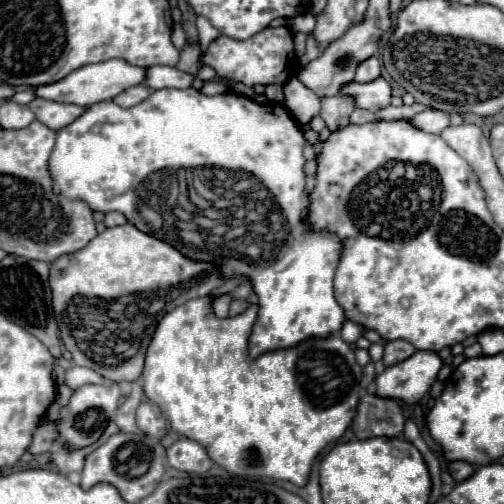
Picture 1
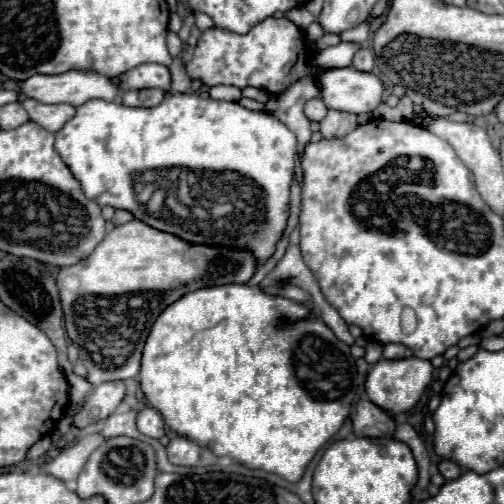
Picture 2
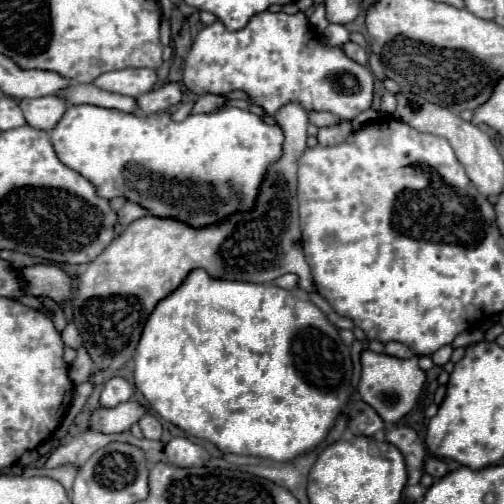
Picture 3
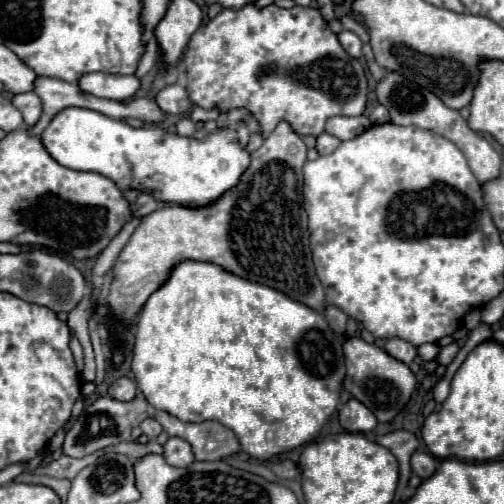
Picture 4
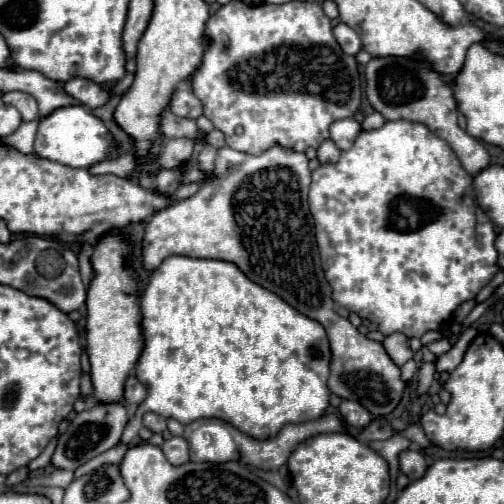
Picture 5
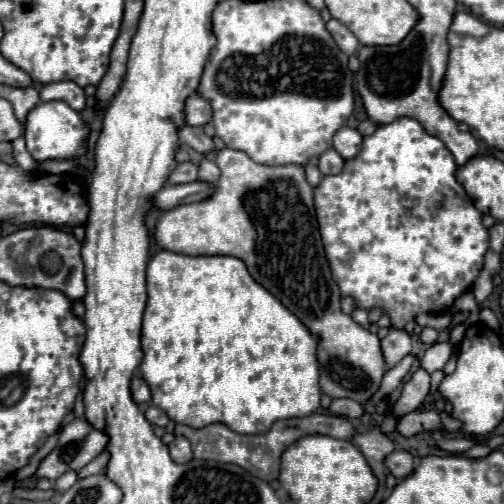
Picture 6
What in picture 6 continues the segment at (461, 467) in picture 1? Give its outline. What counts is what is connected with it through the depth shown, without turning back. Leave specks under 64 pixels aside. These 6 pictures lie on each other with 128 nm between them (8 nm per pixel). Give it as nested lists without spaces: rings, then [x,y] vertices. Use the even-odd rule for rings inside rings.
[[[396,450],[386,458],[386,466],[398,480],[404,480],[406,476],[410,476],[414,472],[414,456],[410,452]]]

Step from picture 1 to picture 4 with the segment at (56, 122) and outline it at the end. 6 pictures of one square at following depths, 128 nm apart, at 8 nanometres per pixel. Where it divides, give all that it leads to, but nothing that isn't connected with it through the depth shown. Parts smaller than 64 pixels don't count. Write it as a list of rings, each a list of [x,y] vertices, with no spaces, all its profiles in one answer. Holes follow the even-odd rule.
[[[26,92],[26,94],[16,94],[12,104],[22,112],[24,122],[28,126],[34,126],[40,120],[42,114],[42,100],[34,94],[34,92]]]

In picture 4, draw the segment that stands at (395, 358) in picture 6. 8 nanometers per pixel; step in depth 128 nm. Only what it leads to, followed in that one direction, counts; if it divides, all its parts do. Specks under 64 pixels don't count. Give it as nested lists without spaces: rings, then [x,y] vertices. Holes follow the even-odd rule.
[[[390,338],[390,340],[386,340],[384,350],[386,350],[390,356],[394,356],[396,360],[404,362],[404,364],[410,364],[410,362],[416,358],[416,348],[414,348],[412,344],[400,340],[400,338]]]

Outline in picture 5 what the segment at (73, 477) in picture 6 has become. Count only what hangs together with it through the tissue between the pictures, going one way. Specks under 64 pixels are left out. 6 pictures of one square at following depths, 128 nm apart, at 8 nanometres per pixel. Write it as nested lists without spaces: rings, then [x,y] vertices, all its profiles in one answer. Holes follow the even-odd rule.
[[[144,440],[130,442],[130,444],[120,444],[120,446],[116,446],[116,448],[108,450],[108,452],[104,452],[104,454],[100,454],[100,456],[92,458],[90,462],[86,462],[84,466],[80,466],[80,468],[76,470],[76,478],[78,478],[78,476],[82,476],[82,474],[88,474],[88,472],[94,472],[96,468],[100,468],[102,464],[108,464],[108,462],[112,462],[112,464],[120,464],[120,462],[122,462],[122,458],[124,458],[124,454],[126,454],[126,450],[128,450],[128,448],[132,448],[134,444],[142,444],[142,442],[144,442]]]

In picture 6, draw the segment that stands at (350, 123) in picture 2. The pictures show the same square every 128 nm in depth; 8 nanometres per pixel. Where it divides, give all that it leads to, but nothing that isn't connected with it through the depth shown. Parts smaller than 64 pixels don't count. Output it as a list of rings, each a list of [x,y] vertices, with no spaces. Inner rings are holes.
[[[330,148],[330,150],[326,150],[322,156],[320,156],[320,172],[322,174],[340,174],[342,172],[342,166],[344,166],[344,158],[334,150],[334,148]]]

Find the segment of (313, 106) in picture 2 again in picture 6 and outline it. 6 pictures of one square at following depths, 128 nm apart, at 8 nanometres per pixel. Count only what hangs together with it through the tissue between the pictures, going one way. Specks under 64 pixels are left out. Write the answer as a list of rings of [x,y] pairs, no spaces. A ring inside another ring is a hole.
[[[342,126],[336,134],[334,134],[334,150],[342,156],[342,158],[352,158],[358,154],[362,146],[362,136],[358,134],[356,128],[350,126]]]

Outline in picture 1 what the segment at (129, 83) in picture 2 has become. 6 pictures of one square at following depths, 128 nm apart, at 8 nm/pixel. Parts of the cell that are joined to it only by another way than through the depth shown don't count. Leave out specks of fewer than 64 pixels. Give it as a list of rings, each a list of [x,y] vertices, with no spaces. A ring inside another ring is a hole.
[[[152,66],[148,68],[148,74],[146,74],[146,86],[152,90],[190,88],[194,80],[196,80],[194,74],[188,74],[178,68],[170,68],[170,66]]]

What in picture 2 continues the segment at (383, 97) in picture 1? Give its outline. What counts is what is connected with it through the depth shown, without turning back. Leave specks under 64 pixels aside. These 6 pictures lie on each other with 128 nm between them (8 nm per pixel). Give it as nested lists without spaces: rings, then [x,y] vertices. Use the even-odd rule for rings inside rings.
[[[356,68],[326,70],[318,76],[322,100],[328,108],[362,114],[374,112],[384,94],[384,86],[372,72],[358,72]]]

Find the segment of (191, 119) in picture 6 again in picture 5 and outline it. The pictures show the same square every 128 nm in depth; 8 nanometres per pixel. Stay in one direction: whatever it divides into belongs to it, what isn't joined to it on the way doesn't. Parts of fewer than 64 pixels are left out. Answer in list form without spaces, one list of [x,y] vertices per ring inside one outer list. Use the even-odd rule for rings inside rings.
[[[176,90],[170,98],[170,110],[176,114],[176,116],[182,116],[182,118],[192,118],[196,120],[200,114],[202,114],[202,104],[200,100],[196,100],[196,96],[192,94],[192,90]]]

